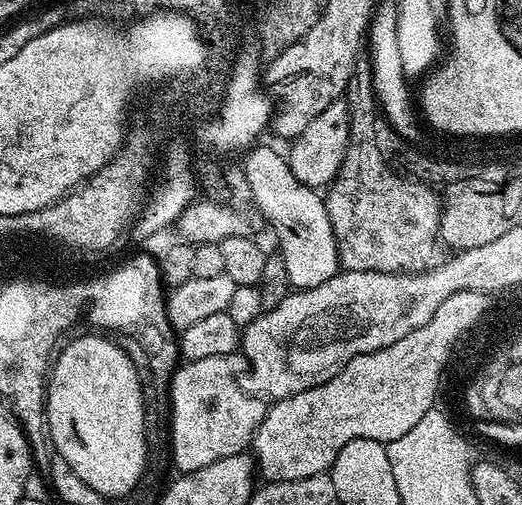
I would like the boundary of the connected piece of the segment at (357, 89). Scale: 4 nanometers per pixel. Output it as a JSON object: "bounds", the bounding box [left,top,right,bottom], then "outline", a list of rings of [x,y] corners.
{"bounds":[324,60,446,273],"outline":[[[357,60],[348,81],[346,104],[351,114],[348,149],[335,180],[327,186],[324,206],[330,215],[330,227],[334,231],[340,264],[344,269],[378,273],[424,273],[436,268],[446,257],[445,246],[440,240],[442,197],[433,186],[417,181],[403,172],[395,173],[384,162],[384,153],[376,146],[378,102],[372,72],[367,60]]]}

